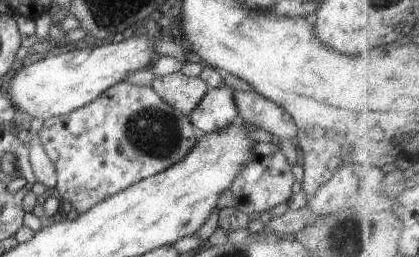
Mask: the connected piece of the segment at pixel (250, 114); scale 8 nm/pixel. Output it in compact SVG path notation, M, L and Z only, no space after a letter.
M253 91L231 92L240 122L258 127L279 139L291 139L296 136L296 127L292 119L272 101Z

